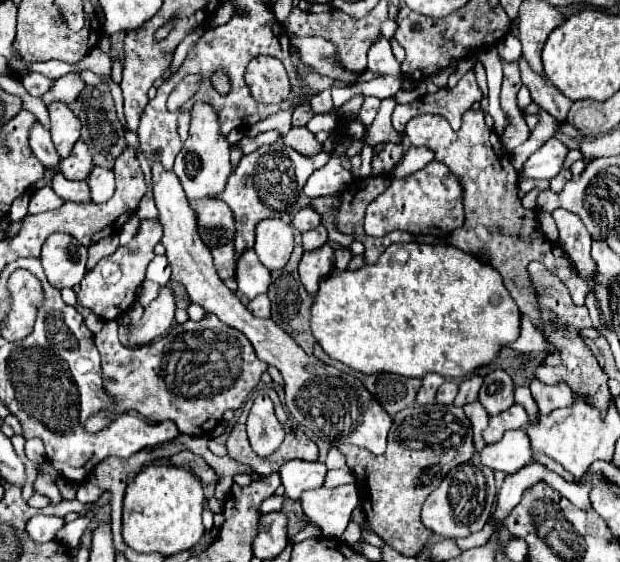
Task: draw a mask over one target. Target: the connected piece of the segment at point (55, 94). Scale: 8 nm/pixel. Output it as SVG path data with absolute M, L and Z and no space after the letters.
M73 71L69 75L65 75L65 77L59 77L55 81L53 89L49 89L43 95L43 101L45 101L47 107L51 103L55 103L55 101L73 101L73 97L77 97L83 87L85 87L85 83L81 79L81 71Z

